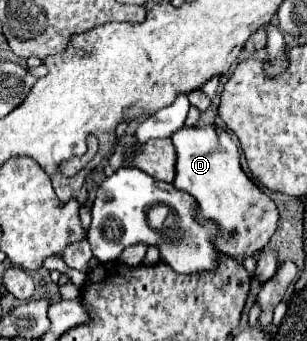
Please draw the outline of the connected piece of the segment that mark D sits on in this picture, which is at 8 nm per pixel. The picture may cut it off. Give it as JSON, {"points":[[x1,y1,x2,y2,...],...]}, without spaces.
{"points":[[204,124,204,126,182,126,170,136,174,148,176,148,176,178,174,186,192,194,200,206,200,218,212,218,216,224,220,224,220,236,218,236,218,250,226,252,232,258,246,258,252,254,258,254,270,240,270,236,276,230,278,222,278,210,276,204,258,188,258,184,248,178,240,166,240,152,230,134,216,124]]}

